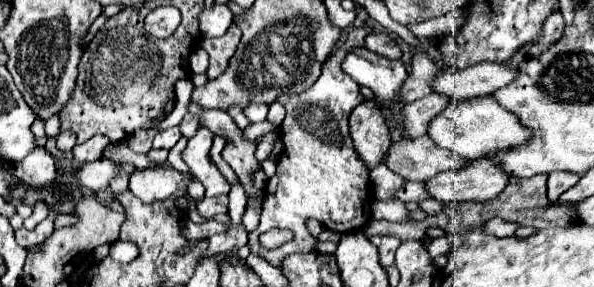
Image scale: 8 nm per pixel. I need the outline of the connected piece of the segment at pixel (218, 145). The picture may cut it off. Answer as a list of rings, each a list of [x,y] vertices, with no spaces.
[[[214,135],[213,144],[210,150],[210,155],[214,164],[218,166],[218,170],[222,172],[222,176],[230,182],[230,184],[236,184],[236,174],[232,174],[232,168],[228,168],[228,164],[222,158],[221,152],[224,148],[226,141],[220,135]]]

